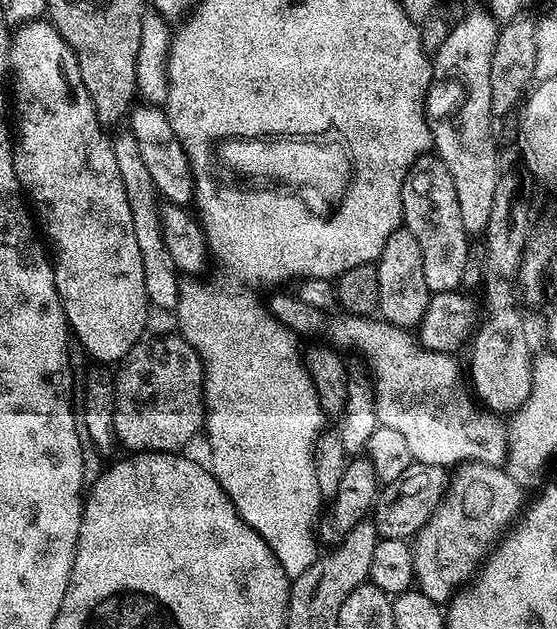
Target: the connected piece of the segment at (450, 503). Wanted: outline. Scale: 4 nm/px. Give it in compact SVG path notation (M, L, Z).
M478 462L458 465L443 501L413 537L411 553L418 591L437 605L446 605L464 587L462 584L480 571L484 561L495 552L495 543L499 539L500 543L508 529L520 519L525 508L523 495L523 485L513 479L506 467Z

